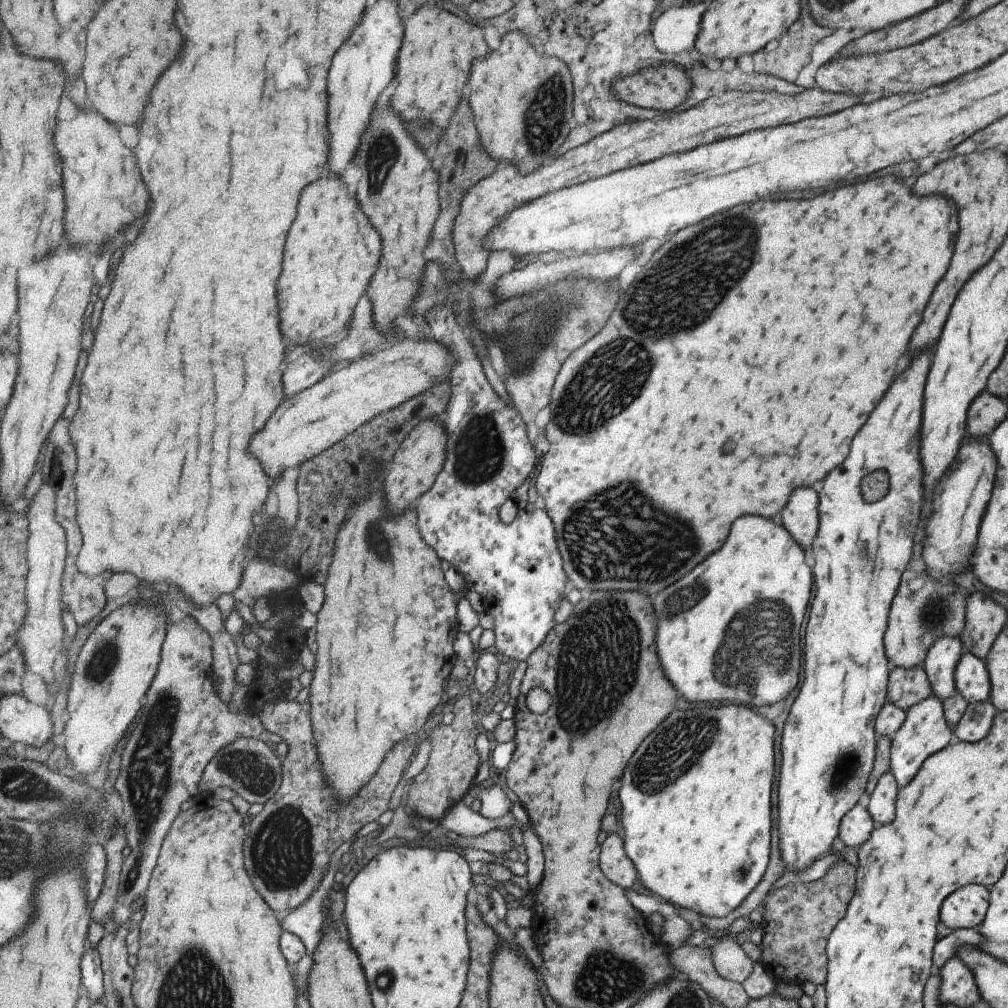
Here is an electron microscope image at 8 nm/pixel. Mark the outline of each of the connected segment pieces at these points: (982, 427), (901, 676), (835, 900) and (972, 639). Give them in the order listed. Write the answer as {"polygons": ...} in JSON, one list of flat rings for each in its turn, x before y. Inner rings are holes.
{"polygons":[[[981,392,967,410,967,432,973,436,987,436,997,424,1005,420,1005,404,989,392]],[[921,664,909,668,894,667,888,674,886,700,904,711,931,694,930,682]],[[841,860,834,864,819,880,803,884,792,882,783,885,776,891,767,892,763,900,765,908,760,926,762,928,762,941,759,946,759,960,773,982,786,982,798,986,801,986,804,980,809,980,815,985,824,982,828,961,825,952,826,942,833,927,845,916,847,902,853,894,855,868,855,864]],[[967,594,964,623,959,632,963,650,983,660,997,633,1003,628,1005,616,1005,610,985,594]]]}

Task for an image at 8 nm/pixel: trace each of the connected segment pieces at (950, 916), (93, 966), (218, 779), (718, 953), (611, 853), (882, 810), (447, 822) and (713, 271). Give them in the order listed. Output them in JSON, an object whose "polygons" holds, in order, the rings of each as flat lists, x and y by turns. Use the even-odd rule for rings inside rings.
{"polygons":[[[967,884,945,896,939,922,947,928,977,928,987,910,987,890,983,886]],[[87,946,82,960,82,976,84,980,84,991,87,992,89,1000,103,1001,104,989,104,968,98,947]],[[252,737,239,739,237,742,225,747,208,766,209,768,205,770,200,780,201,792,204,790,212,791,213,782,217,786,229,784,245,800,249,800,250,804,256,802,266,805,275,796,283,778,281,760,273,754,273,750,271,751,265,741,253,739]],[[722,937,715,940,708,949,717,974,729,981,741,984,755,964,755,960,751,960,743,952,736,940]],[[612,834,602,842,601,848,600,867,605,876,624,889,630,889,640,879,640,874,626,851,623,838]],[[889,771,884,772,875,783,866,806,875,826,887,824,893,820,893,812,895,812,893,802,895,802,895,792,898,787,894,776]],[[468,800,457,803,441,820,441,826,463,838,471,839,485,836,490,830,499,827,505,829,511,826,519,827,519,825,519,821,511,812,499,820,489,820,478,811,473,810]],[[879,176,879,178,867,178,863,182,855,182,849,186,839,186,835,190,817,194,815,198,809,198,809,200,755,200,751,204,737,204,737,208,731,208,729,212,719,212,717,216,711,216,709,220,703,220,701,224,694,224,689,228,685,227,683,230,674,232,667,244,663,244,653,254,651,262,639,272,637,280,631,284,631,288,627,290,627,296,619,302,619,306,615,308,607,326,599,332,599,336,593,338,591,342,587,342,583,348,579,348,575,354,571,354,567,358,567,362,563,364,563,370,561,370,561,376,557,378,552,392,549,410,553,410,553,412,551,412,551,418,545,427,545,436,549,440,550,448,544,455,535,486,537,494,543,498,545,509,556,526,557,540,559,540,569,582,579,590,585,588,590,592,591,590,641,590,649,596,657,596,661,590,671,586,677,578,681,578,697,562,701,562,705,556,709,556,711,552,715,552,723,544,723,540,727,538,727,528,733,522,733,518,737,518,741,514,759,514,759,516,771,518,785,506,789,490,793,490,797,486,809,486,815,480,821,480,831,468,839,466,847,456,851,438,861,428,861,424,867,420,869,412,875,408,875,404,881,400,881,396,885,394,885,390,891,384,895,368,897,368,897,360,905,354,909,338,921,320,921,312,923,312,935,284,943,278,943,274,947,270,947,262,951,258,951,248,953,248,953,240,957,236,957,230,959,230,957,212,955,212,951,200,945,200,945,196,937,196,937,194,913,196,893,176],[727,440,735,440,735,448,731,452,721,450]]]}

